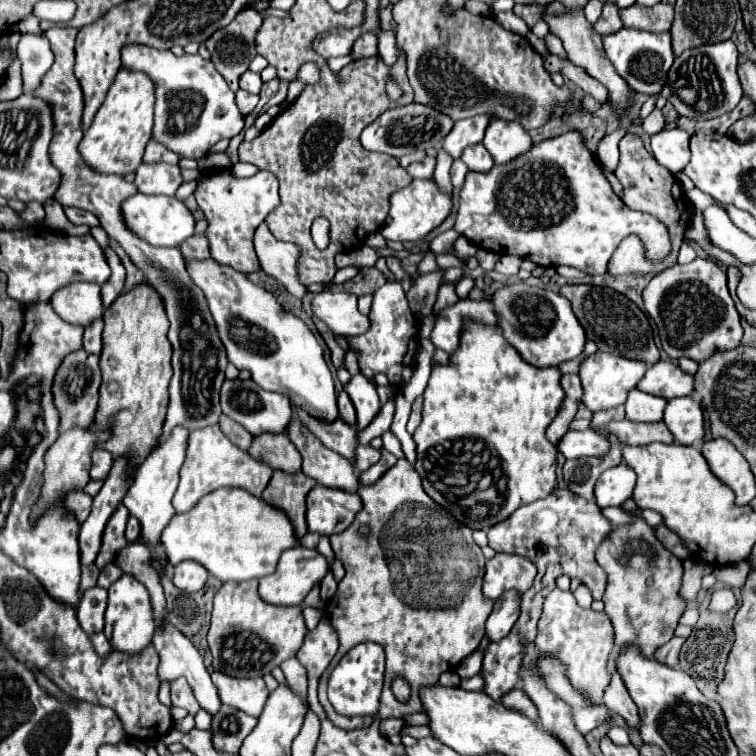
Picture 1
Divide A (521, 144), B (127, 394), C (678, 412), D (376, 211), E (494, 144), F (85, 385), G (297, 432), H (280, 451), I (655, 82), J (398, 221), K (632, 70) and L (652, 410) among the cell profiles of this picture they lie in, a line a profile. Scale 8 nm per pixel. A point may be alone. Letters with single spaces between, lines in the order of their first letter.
A E
B
C
D
F
G
H
I K
J
L

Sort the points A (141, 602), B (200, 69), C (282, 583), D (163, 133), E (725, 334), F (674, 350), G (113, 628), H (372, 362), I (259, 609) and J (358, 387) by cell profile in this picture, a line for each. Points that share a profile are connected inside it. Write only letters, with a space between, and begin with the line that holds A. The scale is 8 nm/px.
A G
B D
C
E F
H
I
J

